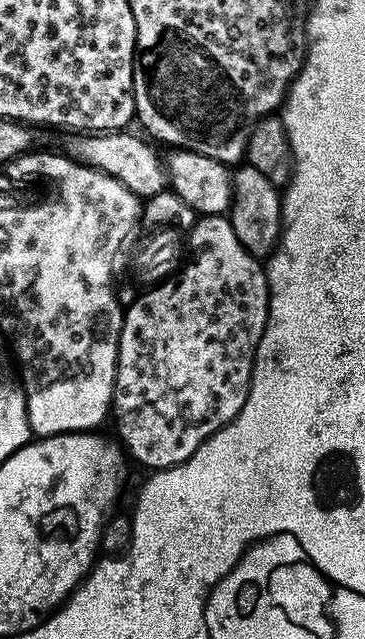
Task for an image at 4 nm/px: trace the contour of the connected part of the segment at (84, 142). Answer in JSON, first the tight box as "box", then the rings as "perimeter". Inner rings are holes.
{"box":[63,131,169,198],"perimeter":[[[131,131],[98,132],[95,134],[72,134],[67,138],[63,155],[84,165],[85,168],[97,168],[99,172],[106,173],[110,178],[117,180],[126,190],[130,190],[137,198],[147,198],[165,191],[169,187],[168,173],[163,159],[156,157],[156,152],[151,148],[143,135],[131,136]]]}

